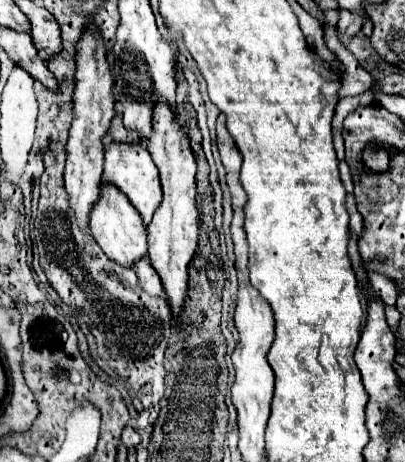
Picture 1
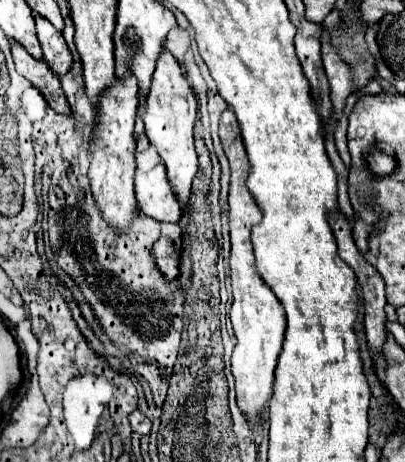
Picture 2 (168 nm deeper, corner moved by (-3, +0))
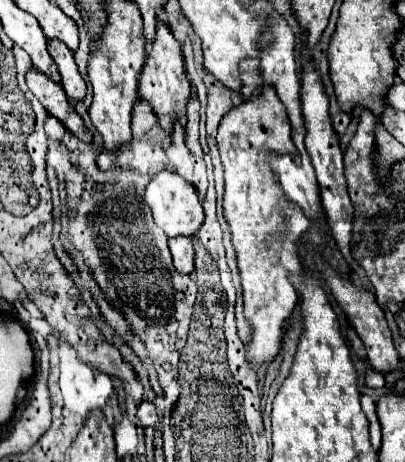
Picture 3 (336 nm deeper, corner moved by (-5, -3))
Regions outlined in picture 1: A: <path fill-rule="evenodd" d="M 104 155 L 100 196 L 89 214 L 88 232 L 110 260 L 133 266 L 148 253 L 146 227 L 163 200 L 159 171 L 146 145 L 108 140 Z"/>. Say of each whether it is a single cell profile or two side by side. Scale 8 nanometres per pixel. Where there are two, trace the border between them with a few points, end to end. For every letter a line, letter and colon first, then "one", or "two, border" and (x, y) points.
A: two, border (102, 182), (112, 183), (116, 186), (126, 196), (146, 225)

